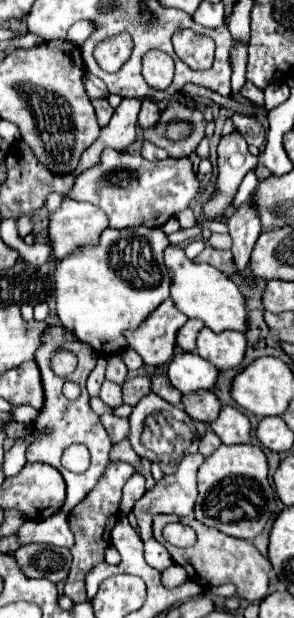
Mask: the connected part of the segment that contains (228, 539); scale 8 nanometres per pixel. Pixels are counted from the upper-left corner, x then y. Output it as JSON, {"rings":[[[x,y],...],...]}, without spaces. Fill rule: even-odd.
{"rings":[[[160,514],[154,518],[154,538],[170,552],[170,556],[174,558],[176,564],[186,568],[188,578],[194,580],[196,584],[200,584],[202,588],[212,588],[212,586],[222,586],[226,582],[232,582],[238,588],[238,596],[244,600],[250,600],[250,602],[262,600],[268,594],[268,574],[272,570],[272,564],[248,540],[236,540],[232,536],[224,536],[224,532],[220,532],[216,528],[208,528],[206,524],[200,524],[192,516],[178,518],[178,516],[170,516],[170,514]],[[178,520],[196,530],[198,542],[192,548],[178,548],[164,540],[164,536],[162,536],[164,524],[178,522]]]}

